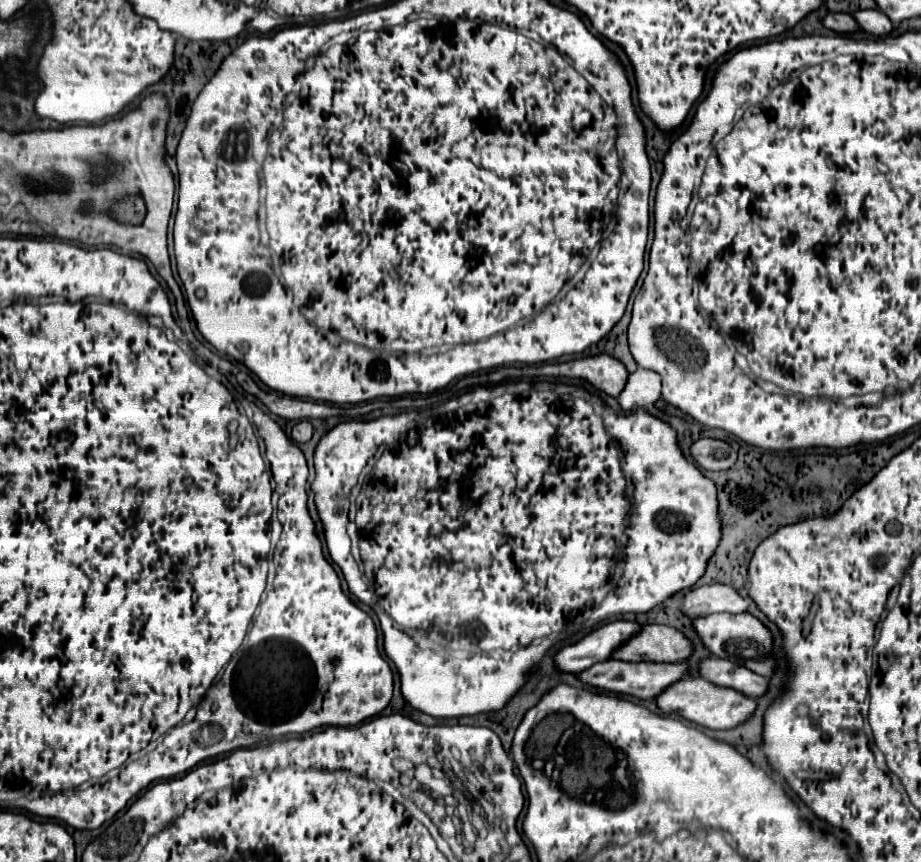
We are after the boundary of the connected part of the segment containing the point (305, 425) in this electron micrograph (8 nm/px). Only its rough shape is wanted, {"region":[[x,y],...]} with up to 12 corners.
{"region":[[307,420],[297,422],[291,438],[297,444],[309,442],[313,428]]}

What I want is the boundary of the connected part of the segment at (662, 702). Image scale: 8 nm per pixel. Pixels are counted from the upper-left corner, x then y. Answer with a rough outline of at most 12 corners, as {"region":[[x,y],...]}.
{"region":[[703,678],[655,696],[659,710],[709,730],[747,720],[757,702]]}

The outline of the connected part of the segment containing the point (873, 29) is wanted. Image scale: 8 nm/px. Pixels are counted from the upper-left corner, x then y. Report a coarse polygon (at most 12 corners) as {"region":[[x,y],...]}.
{"region":[[861,10],[851,16],[859,28],[883,36],[893,30],[881,10]]}

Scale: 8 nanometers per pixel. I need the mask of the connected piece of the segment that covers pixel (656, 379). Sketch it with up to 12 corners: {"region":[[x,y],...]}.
{"region":[[637,368],[617,396],[623,410],[651,406],[661,396],[661,376]]}

